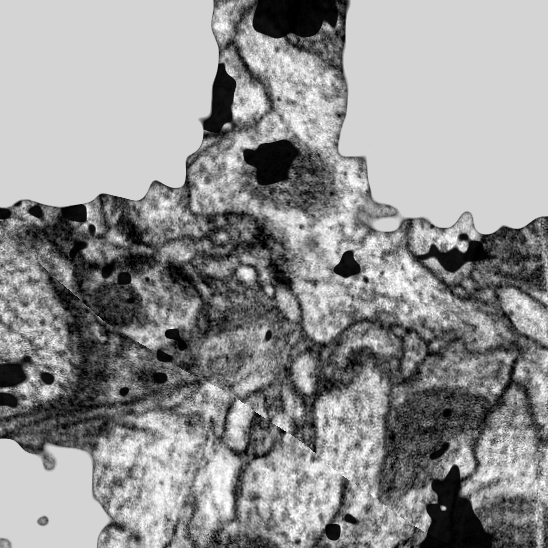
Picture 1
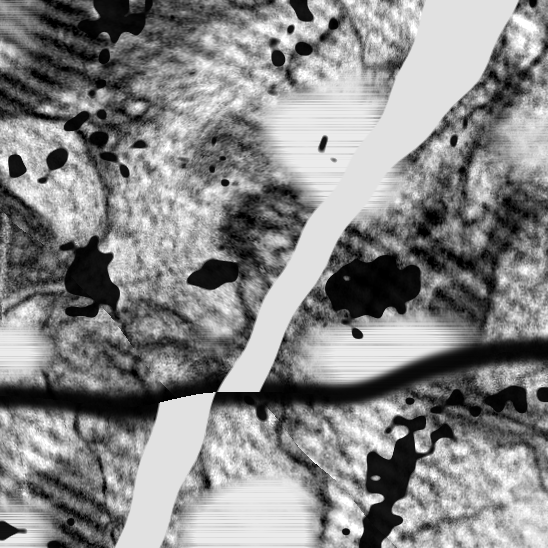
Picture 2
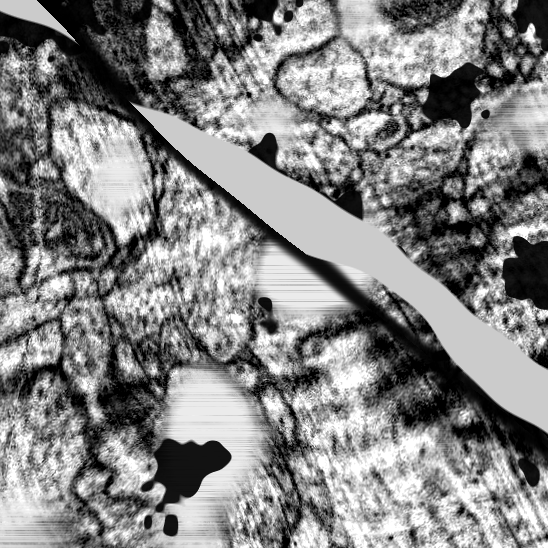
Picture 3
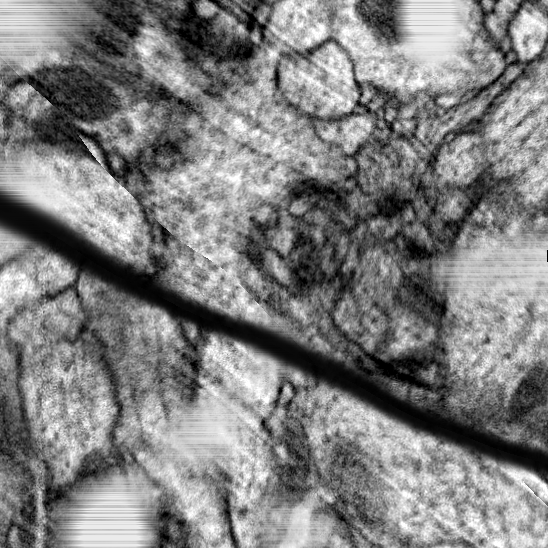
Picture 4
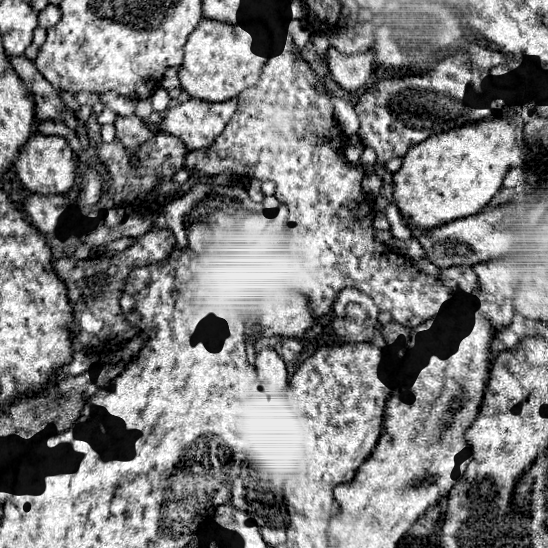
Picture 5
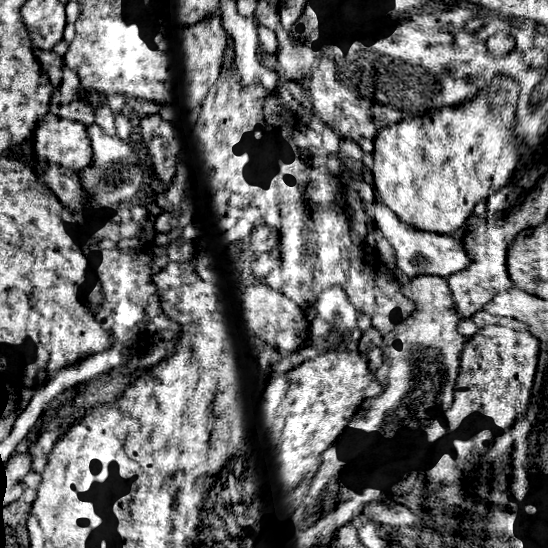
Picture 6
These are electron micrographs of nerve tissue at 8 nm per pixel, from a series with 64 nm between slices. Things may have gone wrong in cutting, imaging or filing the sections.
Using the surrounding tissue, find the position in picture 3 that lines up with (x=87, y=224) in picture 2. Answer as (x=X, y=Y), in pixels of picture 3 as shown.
(x=138, y=227)

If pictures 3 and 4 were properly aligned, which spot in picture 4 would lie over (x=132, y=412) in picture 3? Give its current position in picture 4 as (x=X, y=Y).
(x=163, y=380)

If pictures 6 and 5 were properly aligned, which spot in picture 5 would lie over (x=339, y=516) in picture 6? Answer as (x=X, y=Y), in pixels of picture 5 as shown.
(x=381, y=547)

